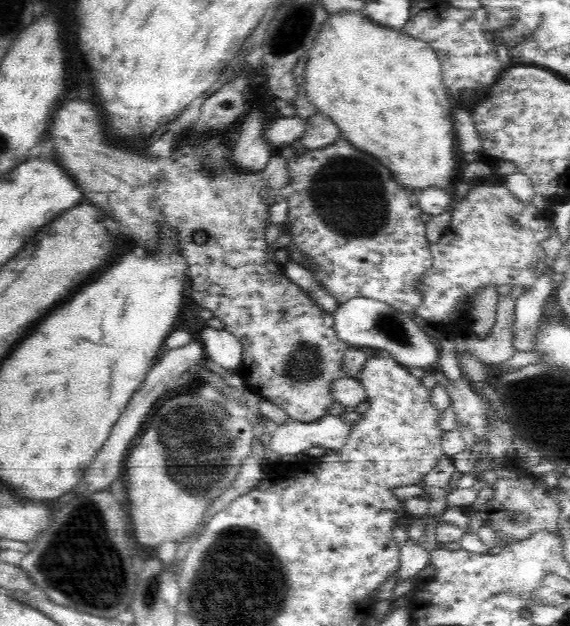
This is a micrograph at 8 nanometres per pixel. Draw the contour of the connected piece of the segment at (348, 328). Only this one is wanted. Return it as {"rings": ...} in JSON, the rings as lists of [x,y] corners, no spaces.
{"rings":[[[359,296],[340,303],[334,311],[333,330],[337,338],[348,343],[348,346],[375,348],[387,351],[390,357],[407,371],[418,368],[432,370],[440,357],[441,349],[417,324],[410,313],[395,310],[389,304]]]}

